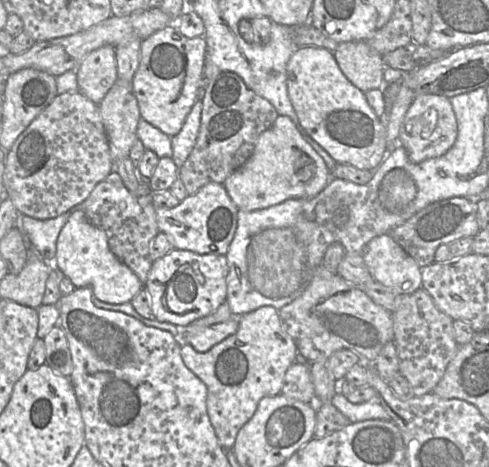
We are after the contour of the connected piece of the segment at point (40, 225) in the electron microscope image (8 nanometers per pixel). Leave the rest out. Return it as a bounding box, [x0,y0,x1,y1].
[18,202,84,260]

